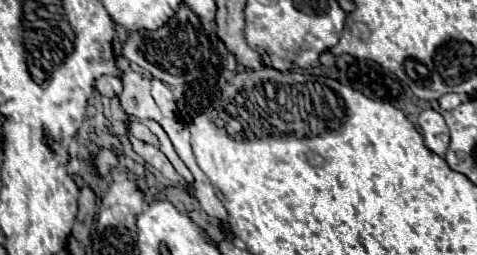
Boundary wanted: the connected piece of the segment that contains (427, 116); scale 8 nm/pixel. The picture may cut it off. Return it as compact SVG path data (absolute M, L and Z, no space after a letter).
M425 109L421 115L419 115L419 125L423 129L423 139L425 139L425 145L437 153L439 157L445 157L447 153L447 147L449 147L449 129L445 125L445 119L433 111L433 109Z

